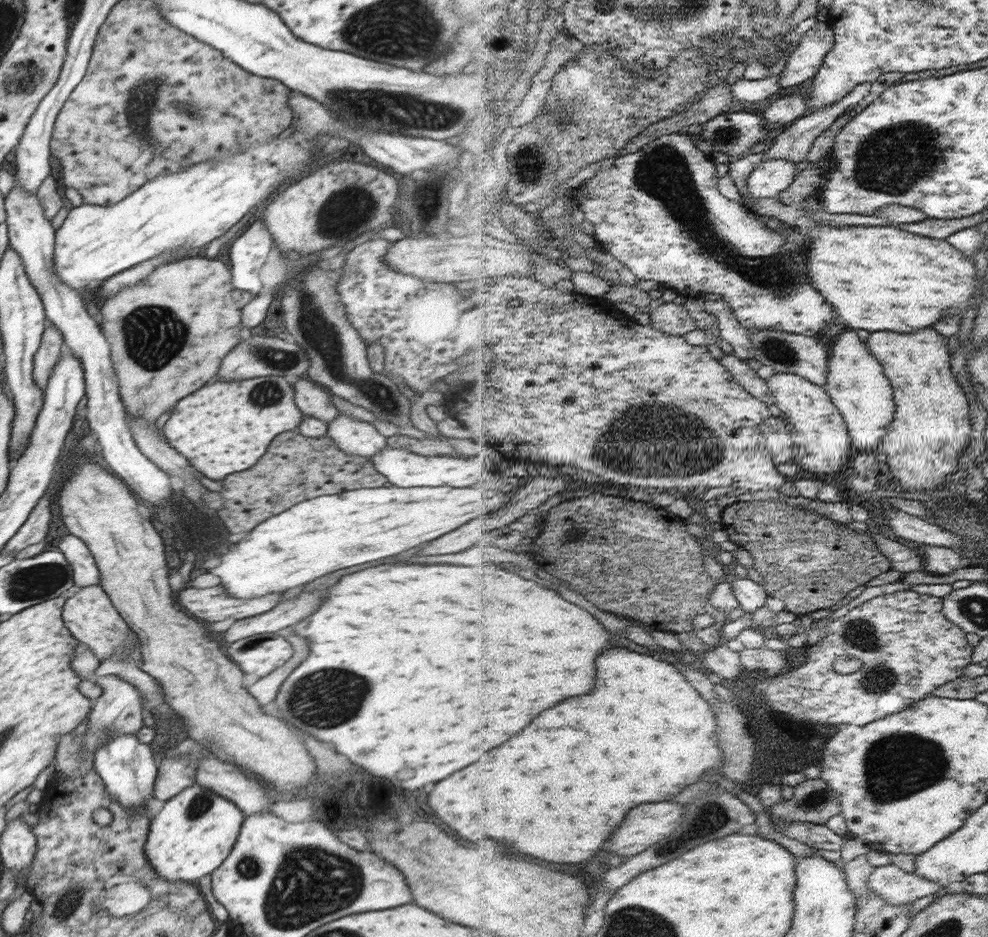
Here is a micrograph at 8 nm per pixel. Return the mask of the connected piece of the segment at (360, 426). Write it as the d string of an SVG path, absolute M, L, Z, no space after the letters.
M339 414L327 426L327 435L344 454L361 456L370 460L387 446L387 437L380 434L368 422L354 420L352 416Z

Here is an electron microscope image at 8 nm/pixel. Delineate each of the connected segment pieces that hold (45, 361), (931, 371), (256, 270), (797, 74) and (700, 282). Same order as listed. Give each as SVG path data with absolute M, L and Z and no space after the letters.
M49 322L43 332L39 349L33 358L33 379L42 392L50 380L52 369L60 359L62 343L62 333Z
M924 328L916 334L902 332L874 332L870 338L872 352L883 362L888 378L891 378L896 392L898 414L896 420L888 426L886 438L882 444L882 454L888 458L890 467L902 486L917 489L935 489L946 479L960 475L960 457L966 451L966 442L972 432L970 406L964 390L958 386L956 378L950 372L950 352L946 340L934 330Z
M252 220L252 226L234 239L234 244L230 248L230 262L232 284L240 290L258 295L262 290L260 281L260 270L266 262L266 256L270 252L273 243L273 236L260 220Z
M819 21L802 36L799 47L790 57L781 78L781 87L798 86L814 80L836 46L837 32L829 21Z
M685 131L658 137L639 151L618 158L610 172L598 172L594 178L584 183L577 196L586 219L595 226L594 236L599 246L619 259L624 266L630 267L638 275L638 278L656 280L656 282L661 282L666 287L676 288L686 298L689 296L702 296L706 293L710 294L710 292L722 294L722 298L728 299L735 308L734 312L740 319L740 322L745 324L752 333L759 330L780 329L804 333L813 337L820 336L819 332L832 324L832 320L836 318L836 312L834 312L834 306L828 304L824 294L820 294L820 290L816 290L812 278L808 276L810 236L802 233L798 227L796 227L793 234L785 231L785 229L783 229L782 233L775 232L764 223L762 217L759 217L751 208L744 205L742 201L737 202L724 196L720 186L722 178L719 175L719 167L713 161L710 154L698 148L698 138L699 136L686 134Z

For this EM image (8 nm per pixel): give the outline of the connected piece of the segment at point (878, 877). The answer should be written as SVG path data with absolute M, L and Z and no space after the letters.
M896 864L876 868L870 878L870 891L876 891L886 903L896 906L912 905L940 888L938 883L922 879L916 872L908 873Z

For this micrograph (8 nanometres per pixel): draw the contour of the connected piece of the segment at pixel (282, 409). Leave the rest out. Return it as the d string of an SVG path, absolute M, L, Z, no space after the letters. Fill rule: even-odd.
M259 376L240 382L216 382L182 398L163 430L168 444L198 472L220 481L228 474L254 466L274 436L298 429L303 418L294 401L290 378ZM246 398L254 410L246 410Z

